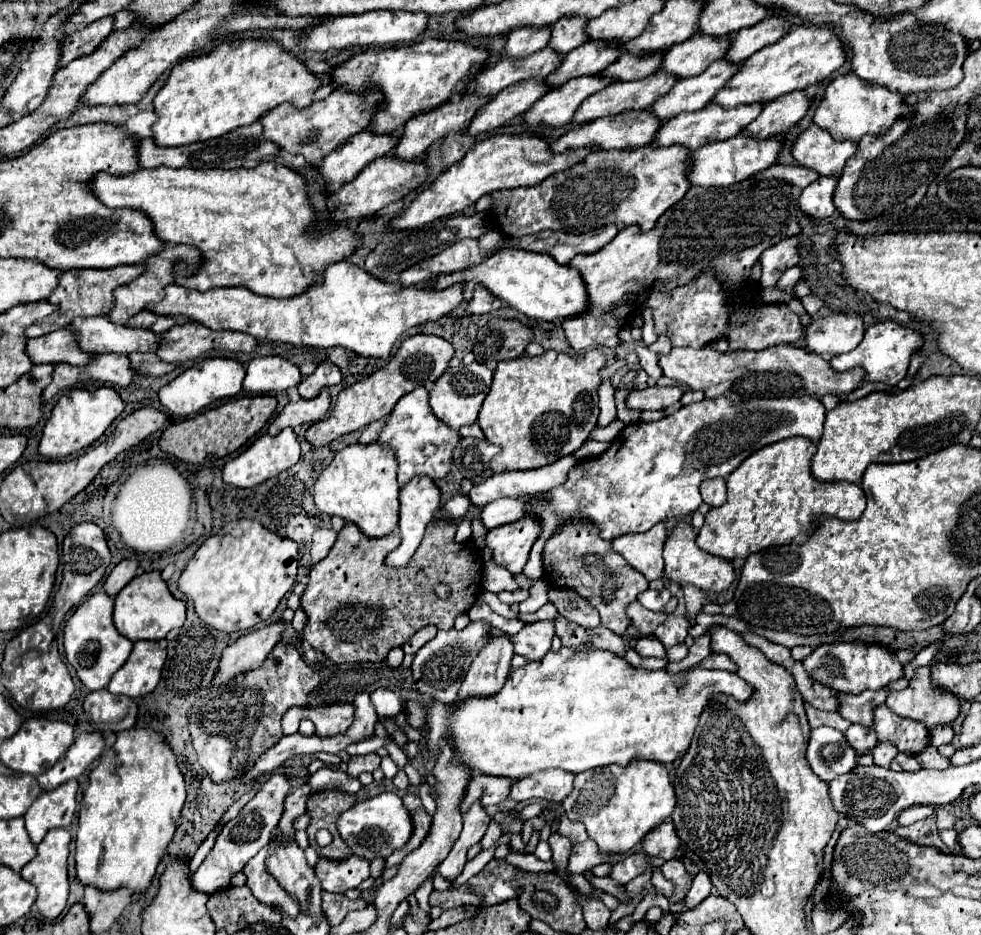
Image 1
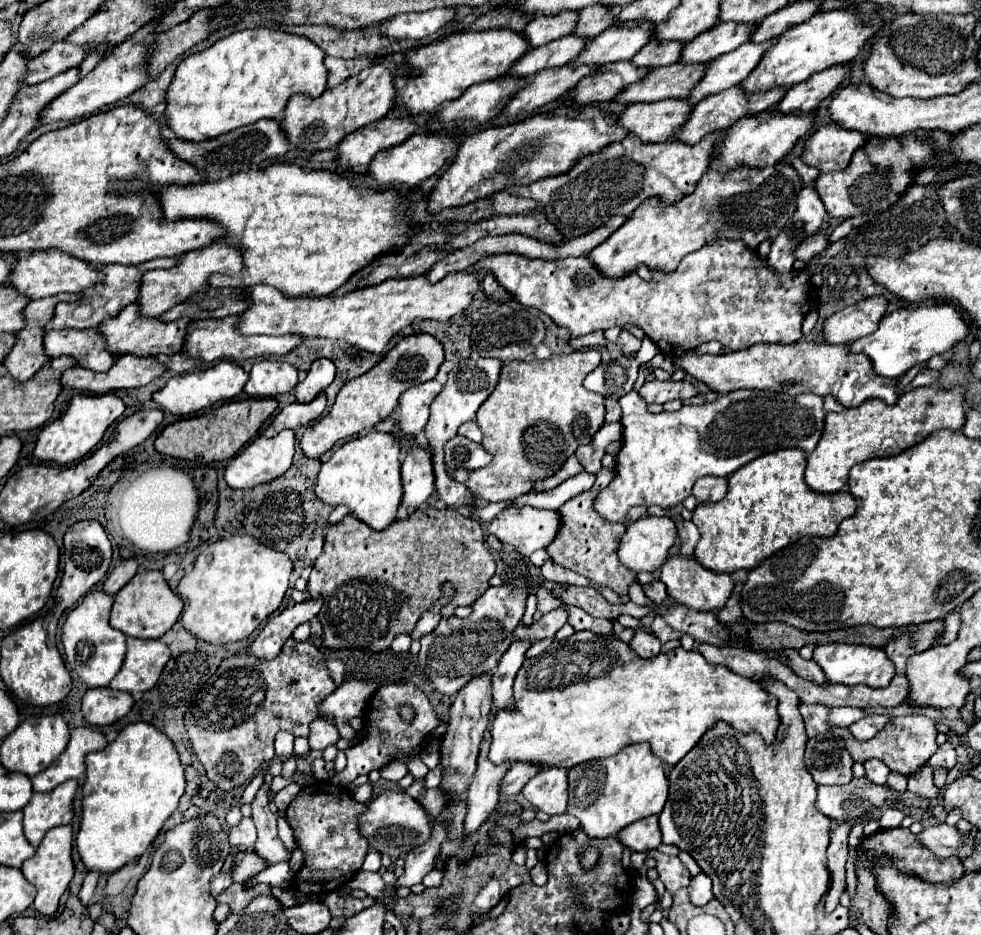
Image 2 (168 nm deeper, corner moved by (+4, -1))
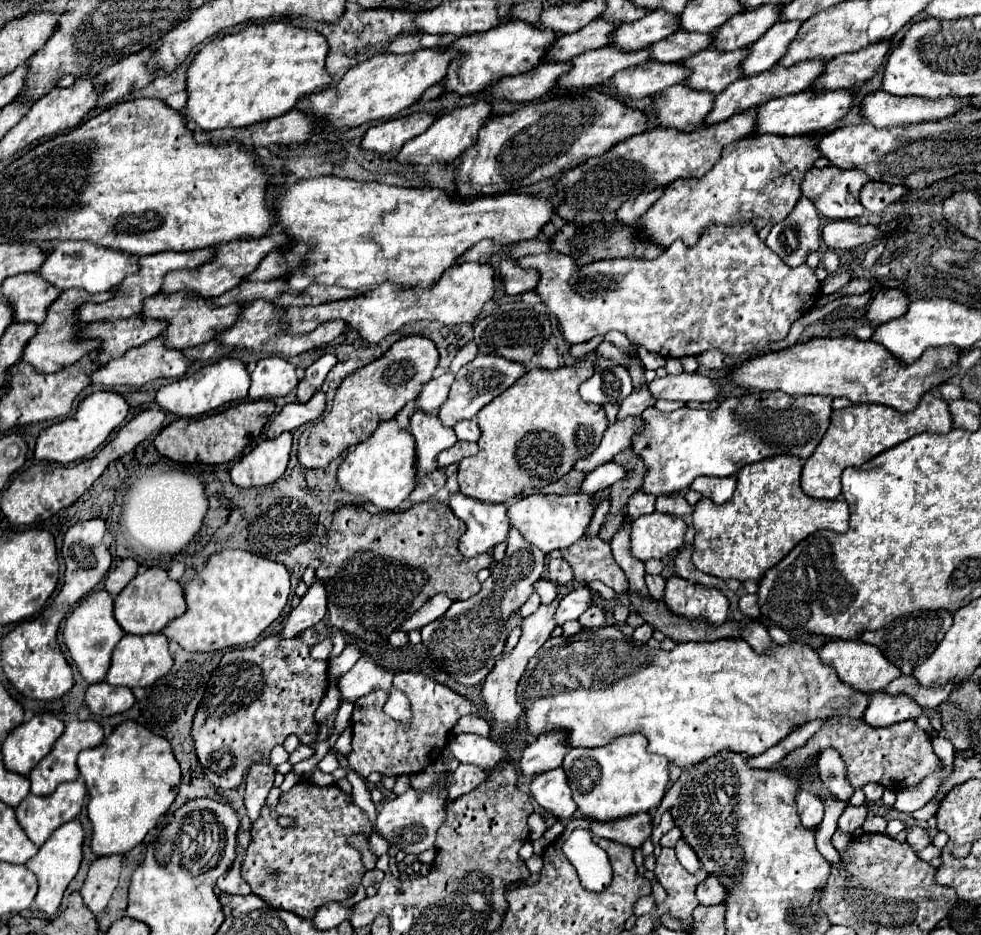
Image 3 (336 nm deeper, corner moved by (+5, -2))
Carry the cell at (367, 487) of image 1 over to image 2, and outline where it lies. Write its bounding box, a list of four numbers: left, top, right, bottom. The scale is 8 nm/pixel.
[315,430,403,530]

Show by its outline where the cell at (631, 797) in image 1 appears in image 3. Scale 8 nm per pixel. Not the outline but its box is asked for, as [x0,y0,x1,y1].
[562,733,668,821]

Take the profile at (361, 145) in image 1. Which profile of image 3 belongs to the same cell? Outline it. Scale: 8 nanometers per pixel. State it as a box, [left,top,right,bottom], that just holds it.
[362,111,438,155]

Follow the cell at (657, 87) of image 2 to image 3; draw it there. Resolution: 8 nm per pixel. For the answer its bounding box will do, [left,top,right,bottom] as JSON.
[684,47,748,93]

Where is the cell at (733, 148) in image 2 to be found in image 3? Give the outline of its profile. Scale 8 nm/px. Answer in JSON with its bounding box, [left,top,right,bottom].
[756,89,854,137]

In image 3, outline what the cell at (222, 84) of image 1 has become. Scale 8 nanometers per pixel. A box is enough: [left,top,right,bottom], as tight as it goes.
[186,21,332,131]

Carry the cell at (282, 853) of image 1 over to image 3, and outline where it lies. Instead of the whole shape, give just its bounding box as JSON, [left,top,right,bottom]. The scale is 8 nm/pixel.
[244,763,276,821]

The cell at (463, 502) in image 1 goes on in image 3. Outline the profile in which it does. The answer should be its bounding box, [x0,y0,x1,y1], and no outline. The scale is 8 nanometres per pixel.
[458,359,608,503]

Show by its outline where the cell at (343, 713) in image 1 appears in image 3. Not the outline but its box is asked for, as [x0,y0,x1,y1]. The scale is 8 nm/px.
[338,655,392,701]

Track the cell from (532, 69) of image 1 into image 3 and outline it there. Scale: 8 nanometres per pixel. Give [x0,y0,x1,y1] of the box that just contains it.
[546,19,620,61]

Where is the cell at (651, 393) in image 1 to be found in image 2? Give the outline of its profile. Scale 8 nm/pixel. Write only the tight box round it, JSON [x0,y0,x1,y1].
[639,380,697,404]

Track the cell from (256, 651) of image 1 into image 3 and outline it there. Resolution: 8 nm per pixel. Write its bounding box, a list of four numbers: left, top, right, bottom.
[280,581,328,639]

